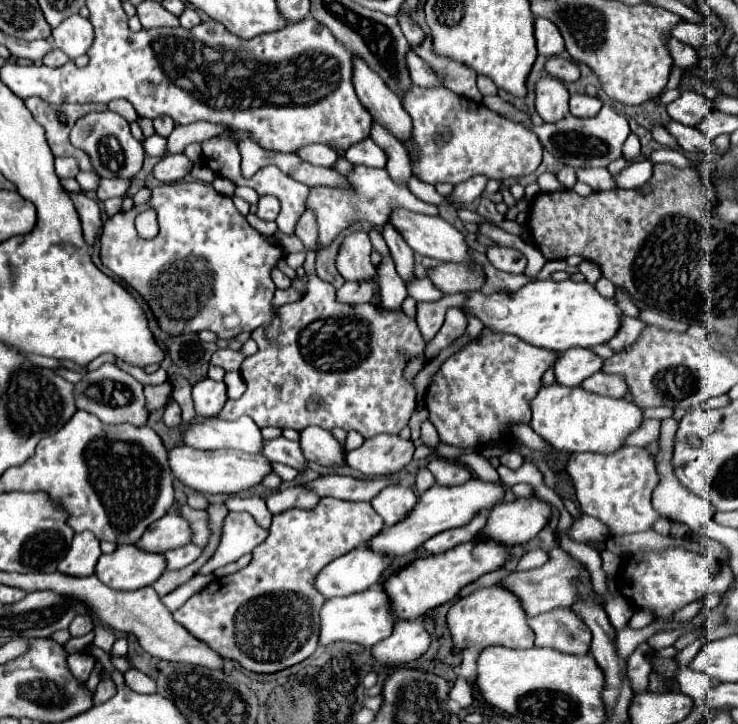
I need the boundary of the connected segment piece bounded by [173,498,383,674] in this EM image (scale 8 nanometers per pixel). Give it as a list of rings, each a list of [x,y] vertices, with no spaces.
[[[321,498],[315,510],[295,508],[275,514],[269,536],[253,550],[249,566],[213,580],[175,610],[173,620],[219,652],[219,656],[241,664],[245,670],[273,674],[301,664],[317,650],[319,610],[325,602],[313,588],[313,578],[329,562],[363,546],[381,530],[383,520],[369,502]]]

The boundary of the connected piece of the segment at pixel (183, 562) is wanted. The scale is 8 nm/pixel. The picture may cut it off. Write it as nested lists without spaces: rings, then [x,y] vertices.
[[[185,544],[181,548],[167,550],[163,556],[167,562],[167,570],[179,570],[179,568],[191,564],[199,554],[201,554],[201,550],[195,544]]]

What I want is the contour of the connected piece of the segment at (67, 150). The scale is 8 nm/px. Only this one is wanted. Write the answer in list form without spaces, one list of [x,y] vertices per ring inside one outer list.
[[[27,98],[25,106],[31,110],[35,122],[39,122],[45,128],[45,138],[49,142],[49,148],[53,156],[71,156],[79,162],[79,170],[83,172],[95,172],[95,168],[89,162],[89,156],[69,142],[69,132],[73,124],[91,112],[105,112],[107,104],[45,104],[41,98]]]

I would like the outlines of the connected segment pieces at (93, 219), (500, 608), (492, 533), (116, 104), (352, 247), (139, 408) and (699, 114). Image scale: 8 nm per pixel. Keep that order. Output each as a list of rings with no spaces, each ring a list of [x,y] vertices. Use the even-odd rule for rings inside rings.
[[[71,194],[73,204],[81,216],[81,224],[83,224],[83,234],[85,234],[85,242],[89,246],[95,244],[97,232],[101,228],[101,208],[97,202],[89,200],[85,194]]]
[[[499,586],[479,588],[471,596],[455,600],[455,604],[449,608],[447,626],[453,640],[453,650],[457,652],[465,652],[469,648],[483,650],[489,646],[531,648],[535,638],[531,628],[527,626],[527,616],[523,614],[519,600]]]
[[[537,496],[527,500],[501,502],[491,510],[481,536],[491,538],[493,542],[499,542],[507,548],[525,544],[539,534],[539,530],[549,522],[549,516],[549,506]]]
[[[113,100],[113,102],[109,102],[109,110],[113,110],[119,116],[123,116],[127,122],[137,120],[137,112],[127,100]]]
[[[365,232],[349,234],[337,252],[335,266],[345,280],[371,280],[375,276],[375,266],[369,260],[373,246]]]
[[[103,364],[101,368],[87,372],[79,384],[75,384],[75,404],[79,410],[95,414],[103,424],[123,424],[129,422],[133,426],[145,426],[149,420],[149,412],[145,406],[143,384],[139,384],[133,376],[117,368],[115,364]],[[91,388],[99,390],[99,398],[91,398]]]
[[[683,92],[677,100],[673,100],[667,106],[669,116],[675,122],[681,122],[685,126],[699,126],[699,120],[703,120],[703,116],[707,116],[711,112],[709,100],[697,92]]]

